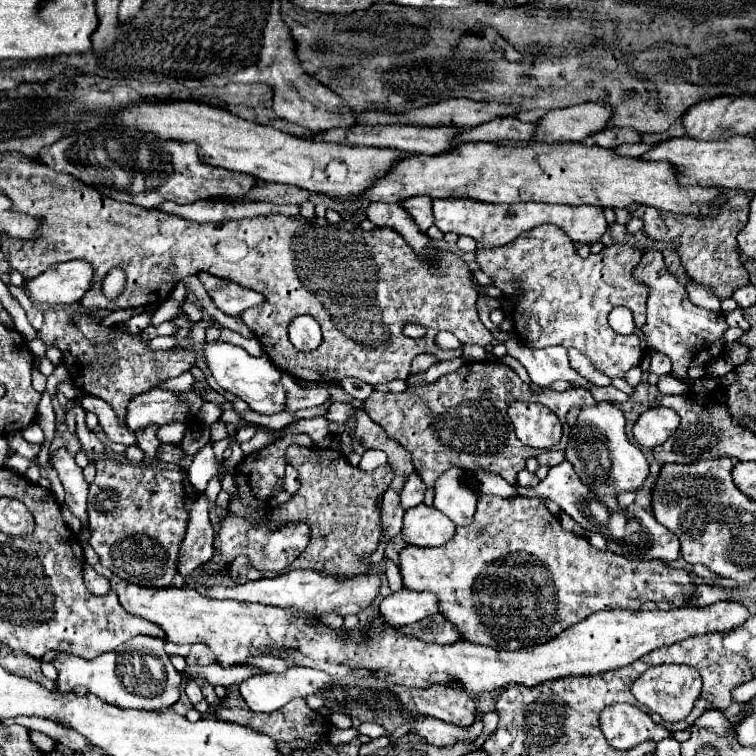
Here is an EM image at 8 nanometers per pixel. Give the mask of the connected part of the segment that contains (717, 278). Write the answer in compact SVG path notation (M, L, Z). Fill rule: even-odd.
M729 190L725 194L725 202L721 202L719 214L683 216L673 212L661 212L649 206L639 206L633 216L645 222L645 236L677 244L677 254L693 282L711 286L719 298L731 298L733 290L749 284L749 274L743 268L737 250L737 234L741 232L741 224L747 224L747 210L749 194L743 190Z

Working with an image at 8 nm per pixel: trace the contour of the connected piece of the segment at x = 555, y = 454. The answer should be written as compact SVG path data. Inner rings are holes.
M545 450L543 454L539 454L539 462L545 466L557 466L565 460L565 454L561 450Z

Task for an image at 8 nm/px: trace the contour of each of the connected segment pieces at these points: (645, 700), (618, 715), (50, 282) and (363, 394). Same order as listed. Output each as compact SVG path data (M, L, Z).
M659 664L659 666L651 666L645 674L641 674L633 688L631 694L643 704L647 706L651 712L659 714L663 720L669 722L677 722L683 720L691 714L693 704L699 698L702 689L702 679L697 670L685 664Z
M613 704L601 712L601 732L609 746L615 750L629 750L643 740L659 742L671 732L661 724L655 724L649 714L631 704Z
M71 260L49 266L43 274L27 282L31 298L47 306L75 304L85 296L93 282L93 268L85 260Z
M343 378L341 384L343 384L343 390L347 394L351 394L353 398L359 398L359 400L367 400L371 396L371 392L375 390L373 384L367 384L367 382L357 380L357 378Z

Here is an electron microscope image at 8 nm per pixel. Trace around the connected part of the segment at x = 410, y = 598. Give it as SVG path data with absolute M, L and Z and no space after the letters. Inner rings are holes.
M401 590L387 596L381 602L379 612L385 616L385 622L389 622L391 626L409 626L427 616L439 614L441 608L437 606L435 594Z

